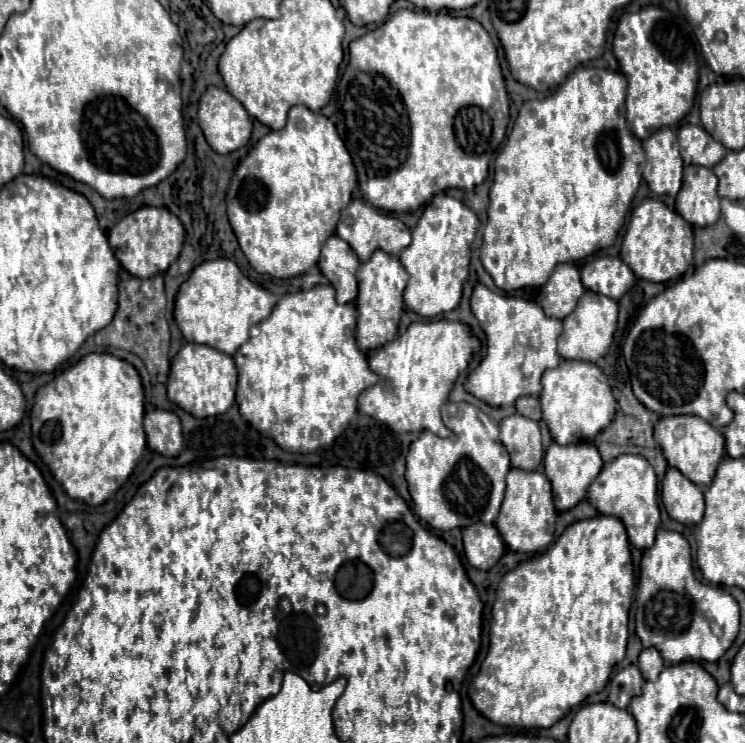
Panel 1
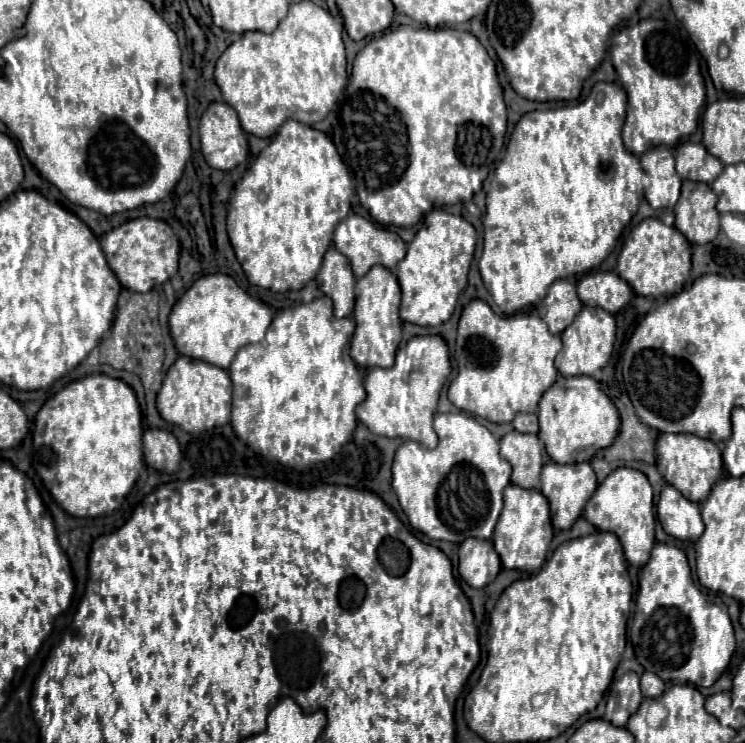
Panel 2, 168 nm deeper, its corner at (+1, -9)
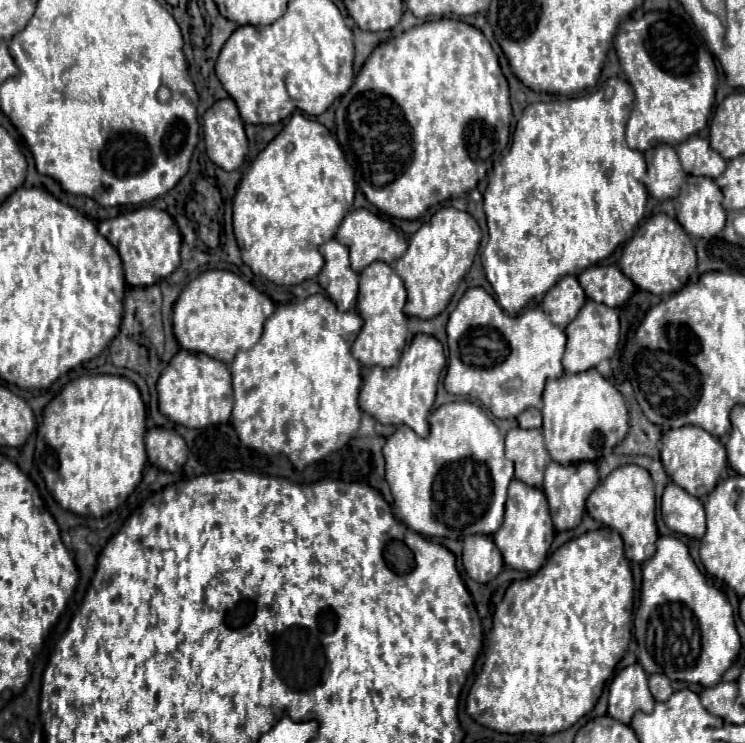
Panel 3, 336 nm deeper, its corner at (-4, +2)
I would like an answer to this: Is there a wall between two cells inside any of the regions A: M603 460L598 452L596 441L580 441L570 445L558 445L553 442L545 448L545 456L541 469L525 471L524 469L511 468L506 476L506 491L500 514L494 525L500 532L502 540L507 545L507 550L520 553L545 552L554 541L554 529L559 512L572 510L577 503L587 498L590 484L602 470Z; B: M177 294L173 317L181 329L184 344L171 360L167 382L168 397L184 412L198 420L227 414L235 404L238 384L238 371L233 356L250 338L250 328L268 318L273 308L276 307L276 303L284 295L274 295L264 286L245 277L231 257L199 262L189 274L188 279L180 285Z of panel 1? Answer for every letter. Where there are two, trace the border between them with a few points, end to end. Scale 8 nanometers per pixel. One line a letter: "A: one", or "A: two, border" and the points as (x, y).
A: two, border (541, 468), (551, 487), (552, 504), (558, 512)
B: two, border (184, 342), (207, 344), (232, 356)

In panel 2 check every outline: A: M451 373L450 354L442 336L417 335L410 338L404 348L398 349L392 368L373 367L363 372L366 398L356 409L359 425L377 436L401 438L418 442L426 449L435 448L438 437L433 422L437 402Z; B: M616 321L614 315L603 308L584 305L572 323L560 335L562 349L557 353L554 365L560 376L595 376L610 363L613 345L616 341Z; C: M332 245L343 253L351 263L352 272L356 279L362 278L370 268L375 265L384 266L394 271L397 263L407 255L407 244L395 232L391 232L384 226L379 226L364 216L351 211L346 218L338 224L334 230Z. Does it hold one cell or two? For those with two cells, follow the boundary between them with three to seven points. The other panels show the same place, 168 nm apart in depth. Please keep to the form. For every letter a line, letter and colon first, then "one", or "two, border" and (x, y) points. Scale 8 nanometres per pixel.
A: one
B: one
C: one

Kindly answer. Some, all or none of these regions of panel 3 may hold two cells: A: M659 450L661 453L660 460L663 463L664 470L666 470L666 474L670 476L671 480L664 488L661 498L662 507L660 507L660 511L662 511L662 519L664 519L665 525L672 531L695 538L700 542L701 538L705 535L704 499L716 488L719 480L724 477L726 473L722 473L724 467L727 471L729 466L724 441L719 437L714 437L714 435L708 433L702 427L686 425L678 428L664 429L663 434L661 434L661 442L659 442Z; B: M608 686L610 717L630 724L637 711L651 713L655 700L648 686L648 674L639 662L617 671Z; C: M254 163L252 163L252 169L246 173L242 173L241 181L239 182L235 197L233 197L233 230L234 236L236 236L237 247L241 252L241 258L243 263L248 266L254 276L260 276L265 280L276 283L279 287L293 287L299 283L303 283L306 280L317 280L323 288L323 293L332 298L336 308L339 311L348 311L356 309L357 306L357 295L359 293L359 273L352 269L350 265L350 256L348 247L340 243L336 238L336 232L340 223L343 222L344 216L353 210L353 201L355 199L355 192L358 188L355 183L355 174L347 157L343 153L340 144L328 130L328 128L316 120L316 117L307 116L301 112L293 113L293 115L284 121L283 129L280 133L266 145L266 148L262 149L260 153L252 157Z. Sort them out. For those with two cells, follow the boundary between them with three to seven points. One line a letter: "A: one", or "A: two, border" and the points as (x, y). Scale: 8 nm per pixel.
A: two, border (671, 482), (675, 482), (687, 492), (703, 499)
B: one
C: two, border (335, 238), (326, 241), (319, 248), (324, 262), (317, 272), (316, 278)

